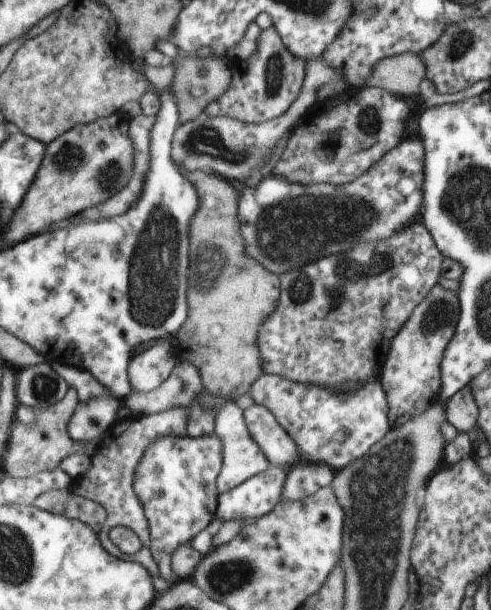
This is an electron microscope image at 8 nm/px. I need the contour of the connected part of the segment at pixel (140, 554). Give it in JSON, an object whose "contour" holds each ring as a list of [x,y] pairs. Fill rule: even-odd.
{"contour":[[[170,408],[168,412],[147,413],[142,416],[130,415],[128,418],[117,419],[113,426],[104,434],[105,438],[97,452],[91,457],[92,468],[73,486],[76,495],[102,504],[107,511],[107,520],[98,530],[101,542],[106,550],[121,560],[138,562],[149,570],[150,575],[161,577],[161,569],[150,550],[150,520],[146,516],[145,505],[137,494],[134,484],[137,482],[138,464],[142,464],[150,444],[157,443],[164,436],[188,436],[190,410],[188,408]],[[116,526],[131,529],[141,540],[142,547],[134,555],[124,554],[110,540],[110,530]]]}

